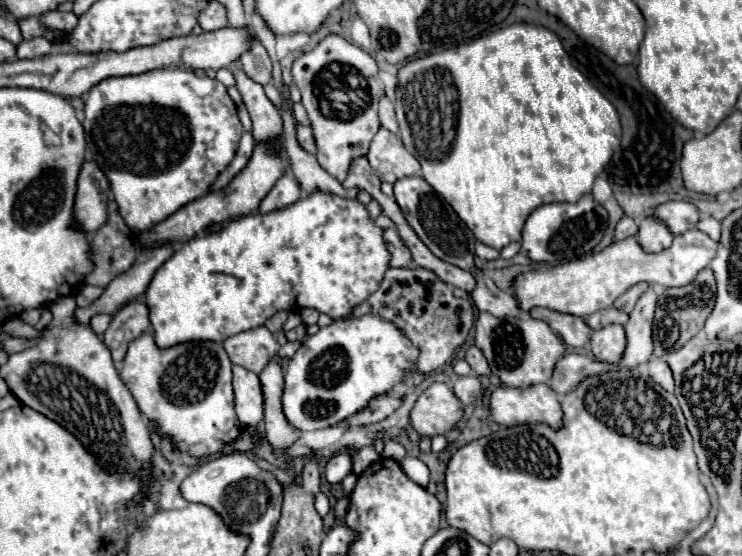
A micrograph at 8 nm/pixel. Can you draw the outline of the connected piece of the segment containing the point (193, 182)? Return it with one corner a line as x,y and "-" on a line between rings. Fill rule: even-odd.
181,68
109,78
93,86
85,98
83,128
93,160
107,174
119,212
133,234
151,230
185,204
205,196
217,174
233,160
243,134
237,106
229,98
227,88
215,78
201,78

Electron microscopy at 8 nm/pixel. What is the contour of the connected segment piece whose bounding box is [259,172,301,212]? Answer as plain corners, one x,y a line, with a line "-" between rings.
285,172
277,184
273,186
273,190
263,198
259,212
271,212
271,210
279,210
285,208
293,202
297,202
301,198
301,188
295,180
295,176
291,172

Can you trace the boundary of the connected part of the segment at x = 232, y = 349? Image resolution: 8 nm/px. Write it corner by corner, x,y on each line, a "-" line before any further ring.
261,326
227,338
223,346
233,364
239,364
255,374
261,374
271,358
291,358
295,350
301,346
301,342
279,344
277,338
265,326

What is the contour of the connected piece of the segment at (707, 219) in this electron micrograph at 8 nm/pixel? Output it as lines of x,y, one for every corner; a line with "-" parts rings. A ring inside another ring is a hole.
703,216
703,218
699,220
697,228
699,228
701,232
709,234
713,240
719,240
719,238
721,238
721,224
719,224
715,218
711,218
711,216

